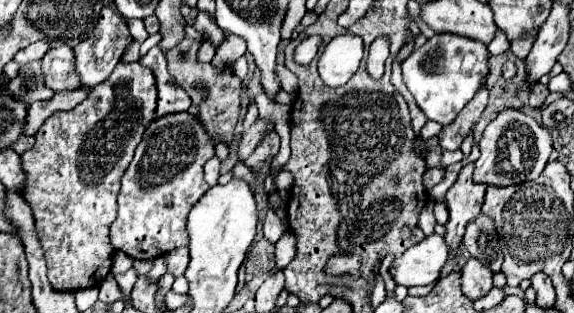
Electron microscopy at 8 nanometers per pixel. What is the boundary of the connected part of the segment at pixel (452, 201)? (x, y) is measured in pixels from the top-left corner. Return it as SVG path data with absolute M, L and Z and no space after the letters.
M467 164L461 170L457 182L445 194L449 220L445 224L443 238L447 242L447 248L453 252L459 250L459 244L465 234L465 226L479 216L487 190L483 184L475 184L471 176L473 176L473 164Z

